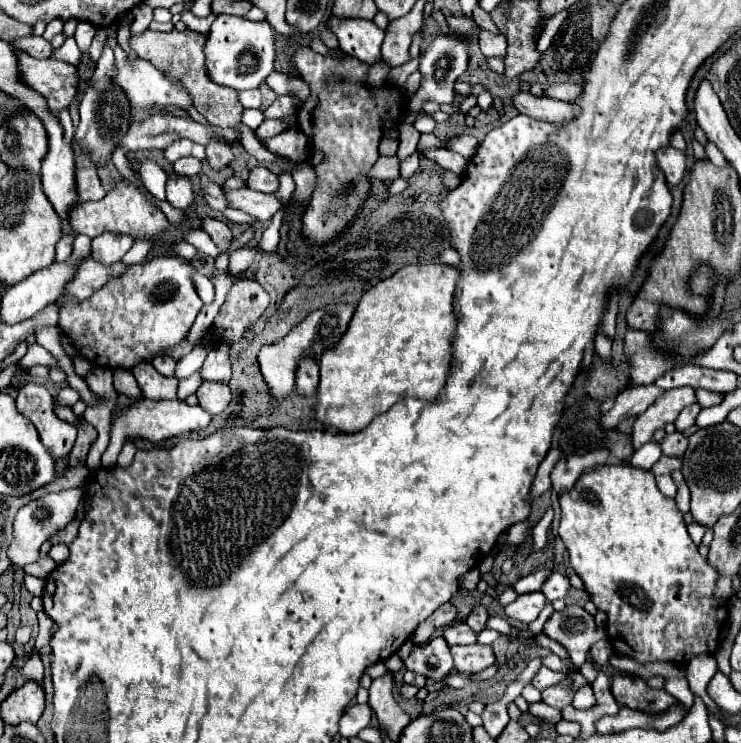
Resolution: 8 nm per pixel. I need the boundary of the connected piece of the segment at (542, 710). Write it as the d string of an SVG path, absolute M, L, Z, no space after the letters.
M543 701L529 705L529 712L540 720L556 724L562 719L561 711L550 707Z

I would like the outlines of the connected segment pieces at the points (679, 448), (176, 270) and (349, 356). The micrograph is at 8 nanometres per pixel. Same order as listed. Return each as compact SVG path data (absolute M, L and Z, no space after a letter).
M673 432L673 434L667 434L661 442L661 448L663 448L663 454L665 456L675 456L675 458L683 458L685 450L687 450L687 438L681 434L681 432Z
M153 258L145 264L131 266L121 278L111 280L101 290L97 290L87 300L77 300L73 296L61 296L57 300L59 306L59 322L57 326L71 338L79 356L89 360L99 368L133 368L151 352L169 348L187 338L195 316L199 314L203 302L195 292L191 274L195 272L193 264L183 258Z
M415 264L397 270L393 276L371 286L351 322L349 330L343 334L341 342L327 350L319 358L319 388L315 392L317 406L315 418L325 426L333 426L339 432L359 432L377 414L387 412L397 398L437 398L439 390L445 386L451 362L449 338L455 332L457 318L453 314L453 292L457 282L457 268L443 264Z

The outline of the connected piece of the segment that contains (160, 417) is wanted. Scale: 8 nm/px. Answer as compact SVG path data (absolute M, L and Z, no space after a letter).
M141 400L141 402L129 404L127 408L123 408L117 414L117 418L111 424L111 442L101 457L101 465L109 468L116 464L117 456L119 456L119 452L129 436L141 436L141 438L147 438L151 444L159 444L159 442L173 438L173 436L199 432L199 430L207 428L209 422L211 422L211 414L205 412L201 406L189 406L189 404L179 402L179 400L159 400L159 402Z

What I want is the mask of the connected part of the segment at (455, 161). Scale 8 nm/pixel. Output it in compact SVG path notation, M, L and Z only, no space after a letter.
M417 148L417 152L423 156L423 158L429 158L433 162L437 162L441 168L445 170L451 170L455 174L461 176L463 168L467 166L467 160L463 156L459 156L457 152L453 150L445 150L445 148L427 148L427 150L421 150Z

